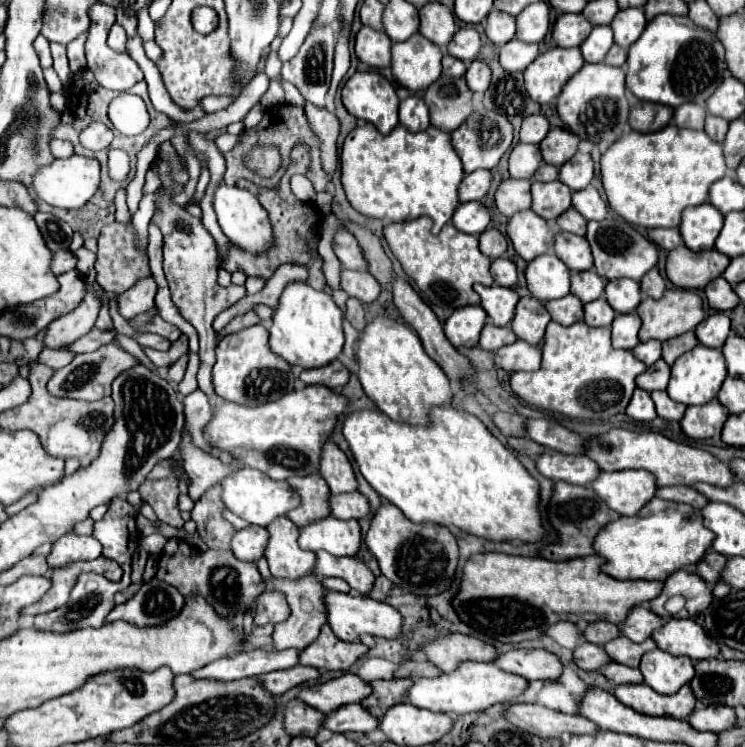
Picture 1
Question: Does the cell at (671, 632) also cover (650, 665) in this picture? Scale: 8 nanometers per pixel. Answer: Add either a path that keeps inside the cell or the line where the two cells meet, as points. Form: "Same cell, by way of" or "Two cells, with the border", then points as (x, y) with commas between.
Two cells, with the border (658, 647), (661, 650), (664, 650), (665, 652), (671, 654), (671, 656), (686, 656), (687, 658), (691, 658), (691, 660), (694, 660), (694, 662)

